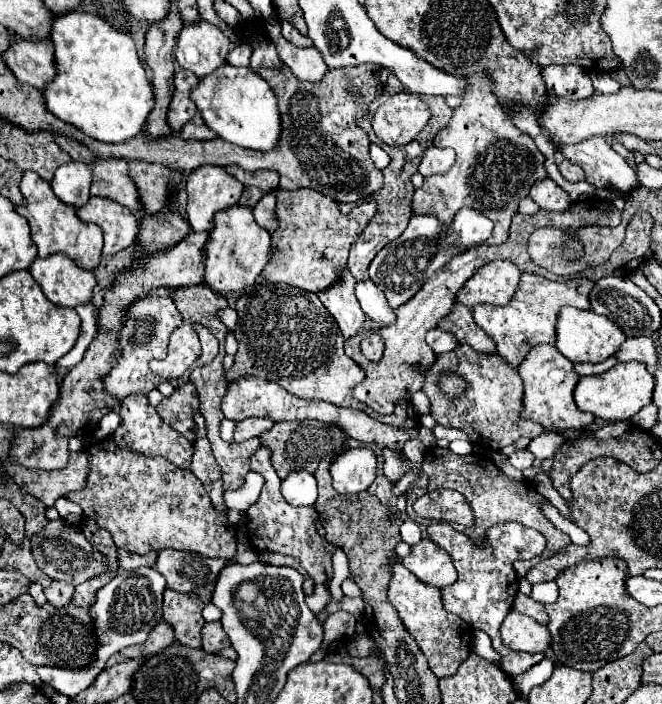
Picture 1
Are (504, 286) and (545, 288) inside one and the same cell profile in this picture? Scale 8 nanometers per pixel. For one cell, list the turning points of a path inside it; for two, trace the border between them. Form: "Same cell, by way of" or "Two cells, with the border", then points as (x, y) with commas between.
Two cells, with the border (472, 308), (483, 303), (496, 306), (507, 305), (517, 290), (522, 272)

